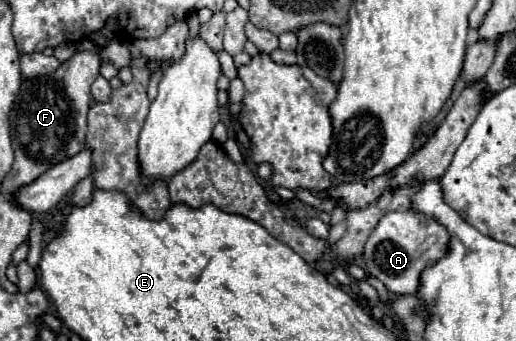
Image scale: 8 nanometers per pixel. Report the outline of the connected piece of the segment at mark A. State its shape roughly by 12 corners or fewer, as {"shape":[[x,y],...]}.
{"shape":[[417,211],[385,213],[365,245],[367,273],[417,293],[447,255],[449,231]]}

